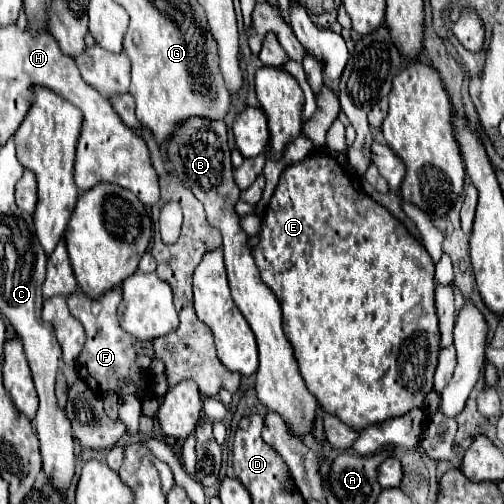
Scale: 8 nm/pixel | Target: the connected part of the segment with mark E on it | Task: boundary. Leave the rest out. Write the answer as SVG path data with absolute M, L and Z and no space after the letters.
M320 147L320 151L312 151L306 155L300 163L288 165L280 181L274 189L274 195L268 203L268 209L262 217L260 223L260 243L252 247L256 265L262 273L262 281L272 289L276 299L280 301L282 307L282 329L292 345L298 371L308 387L308 391L318 399L322 409L326 413L334 413L340 417L348 427L352 429L362 429L364 425L374 425L382 423L392 417L400 417L408 413L414 407L420 407L424 397L432 391L432 379L434 379L434 369L436 369L436 357L440 351L438 345L438 319L436 319L436 307L434 307L434 263L428 255L428 251L406 231L406 227L382 205L372 201L360 187L360 179L356 171L348 169L344 163L348 163L346 153L336 153L328 147Z

